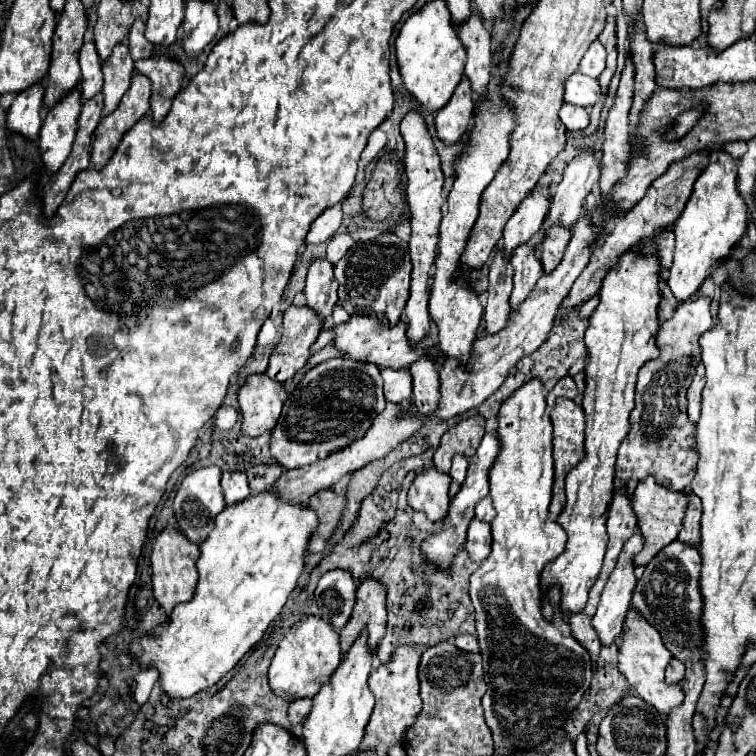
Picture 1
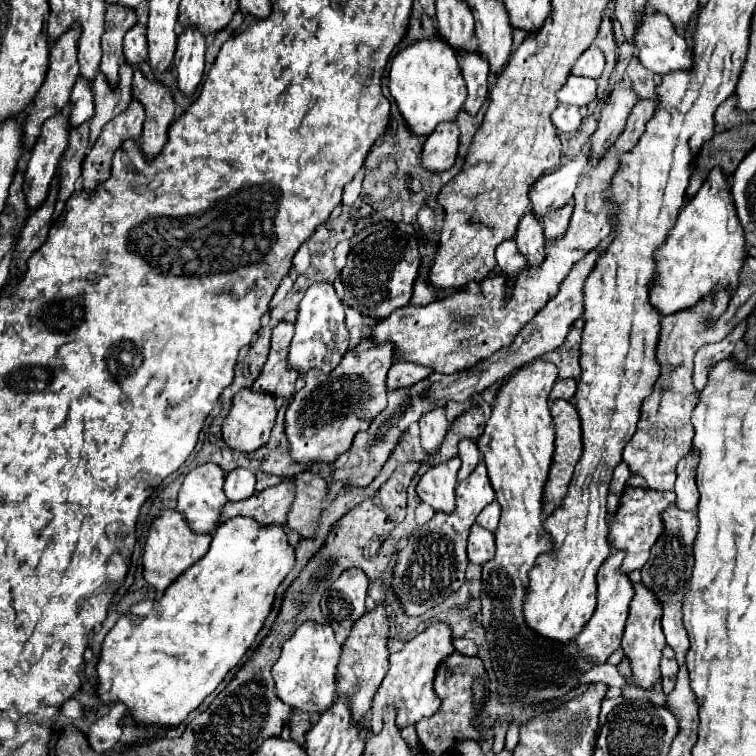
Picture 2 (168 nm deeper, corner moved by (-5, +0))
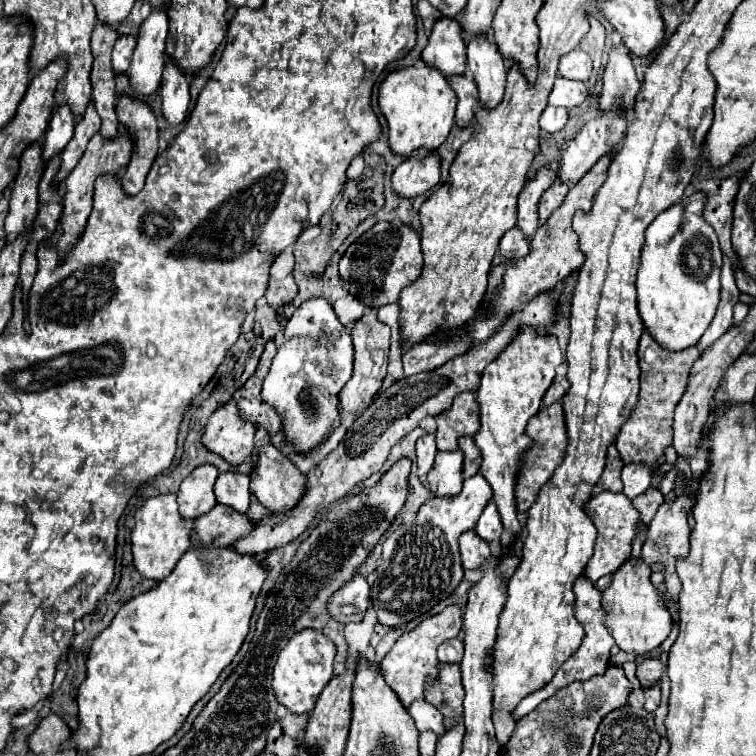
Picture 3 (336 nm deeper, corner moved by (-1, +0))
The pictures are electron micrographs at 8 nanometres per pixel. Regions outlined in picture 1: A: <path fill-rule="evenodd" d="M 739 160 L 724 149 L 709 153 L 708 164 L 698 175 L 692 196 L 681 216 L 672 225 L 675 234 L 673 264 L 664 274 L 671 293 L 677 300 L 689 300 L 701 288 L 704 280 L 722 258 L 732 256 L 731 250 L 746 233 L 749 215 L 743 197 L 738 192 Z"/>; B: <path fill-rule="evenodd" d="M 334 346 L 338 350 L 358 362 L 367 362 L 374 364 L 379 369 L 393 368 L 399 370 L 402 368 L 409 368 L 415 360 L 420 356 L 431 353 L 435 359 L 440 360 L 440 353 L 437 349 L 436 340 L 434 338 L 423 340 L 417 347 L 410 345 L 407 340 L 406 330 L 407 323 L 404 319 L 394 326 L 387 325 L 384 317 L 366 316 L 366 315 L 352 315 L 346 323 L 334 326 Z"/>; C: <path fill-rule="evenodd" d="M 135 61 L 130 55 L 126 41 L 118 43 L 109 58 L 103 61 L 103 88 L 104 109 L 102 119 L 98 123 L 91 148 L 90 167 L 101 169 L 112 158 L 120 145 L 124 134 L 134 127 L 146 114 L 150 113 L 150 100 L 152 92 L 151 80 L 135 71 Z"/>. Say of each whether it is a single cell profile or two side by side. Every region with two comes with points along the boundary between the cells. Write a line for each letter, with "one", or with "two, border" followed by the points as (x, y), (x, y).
A: one
B: one
C: two, border (135, 71), (131, 76), (129, 86), (115, 108), (102, 117)

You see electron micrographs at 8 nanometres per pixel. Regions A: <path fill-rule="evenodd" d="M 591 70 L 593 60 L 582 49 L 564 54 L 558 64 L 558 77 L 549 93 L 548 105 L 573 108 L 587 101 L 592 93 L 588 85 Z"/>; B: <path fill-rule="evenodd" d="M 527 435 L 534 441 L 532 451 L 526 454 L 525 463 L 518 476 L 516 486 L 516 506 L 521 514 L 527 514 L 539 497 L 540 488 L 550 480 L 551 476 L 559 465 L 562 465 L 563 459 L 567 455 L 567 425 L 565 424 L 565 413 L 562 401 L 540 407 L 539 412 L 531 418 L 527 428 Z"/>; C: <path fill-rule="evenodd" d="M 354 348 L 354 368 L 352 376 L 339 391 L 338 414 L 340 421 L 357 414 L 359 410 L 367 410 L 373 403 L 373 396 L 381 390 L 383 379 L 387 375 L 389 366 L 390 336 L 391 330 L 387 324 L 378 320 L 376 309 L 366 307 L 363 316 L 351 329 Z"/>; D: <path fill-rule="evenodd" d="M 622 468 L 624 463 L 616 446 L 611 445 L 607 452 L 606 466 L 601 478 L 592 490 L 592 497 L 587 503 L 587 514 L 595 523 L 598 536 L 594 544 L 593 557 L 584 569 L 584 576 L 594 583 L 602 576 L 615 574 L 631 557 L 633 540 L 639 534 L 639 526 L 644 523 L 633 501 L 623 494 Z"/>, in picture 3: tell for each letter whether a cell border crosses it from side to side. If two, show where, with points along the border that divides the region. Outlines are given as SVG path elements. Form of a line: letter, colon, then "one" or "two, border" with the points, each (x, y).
A: two, border (558, 76), (579, 79), (587, 84)
B: one
C: one
D: two, border (622, 491), (603, 490), (596, 495), (592, 495)

